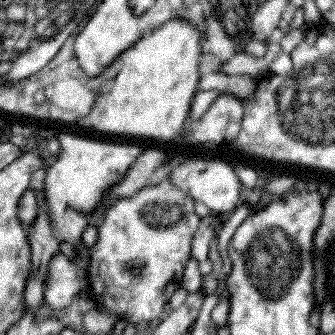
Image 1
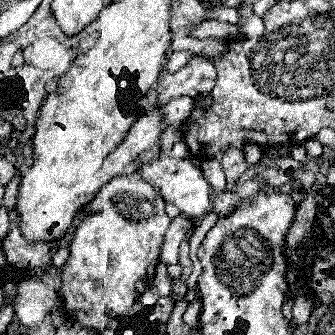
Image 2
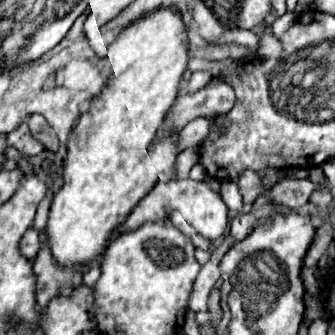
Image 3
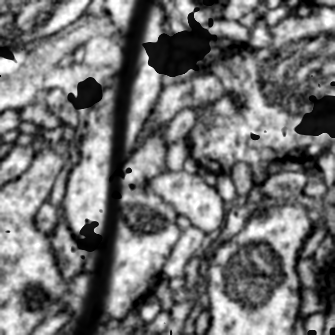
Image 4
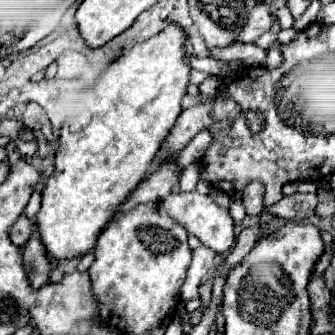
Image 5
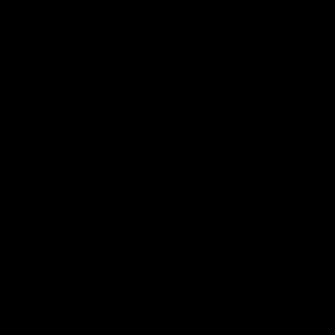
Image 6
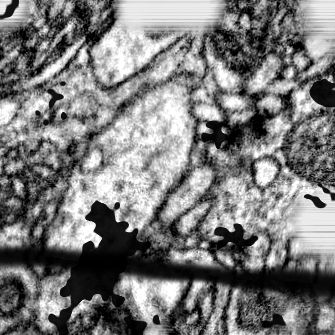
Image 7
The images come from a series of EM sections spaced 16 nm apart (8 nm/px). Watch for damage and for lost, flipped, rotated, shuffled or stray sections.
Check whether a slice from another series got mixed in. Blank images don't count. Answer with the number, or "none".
none

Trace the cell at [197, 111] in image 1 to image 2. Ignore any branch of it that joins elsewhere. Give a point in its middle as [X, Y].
[180, 59]

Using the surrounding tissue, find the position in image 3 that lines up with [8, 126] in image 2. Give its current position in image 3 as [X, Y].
[40, 146]

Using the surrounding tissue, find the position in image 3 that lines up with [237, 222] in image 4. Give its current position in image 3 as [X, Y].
[242, 229]

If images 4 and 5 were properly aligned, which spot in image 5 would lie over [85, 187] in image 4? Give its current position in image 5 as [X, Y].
[60, 200]

